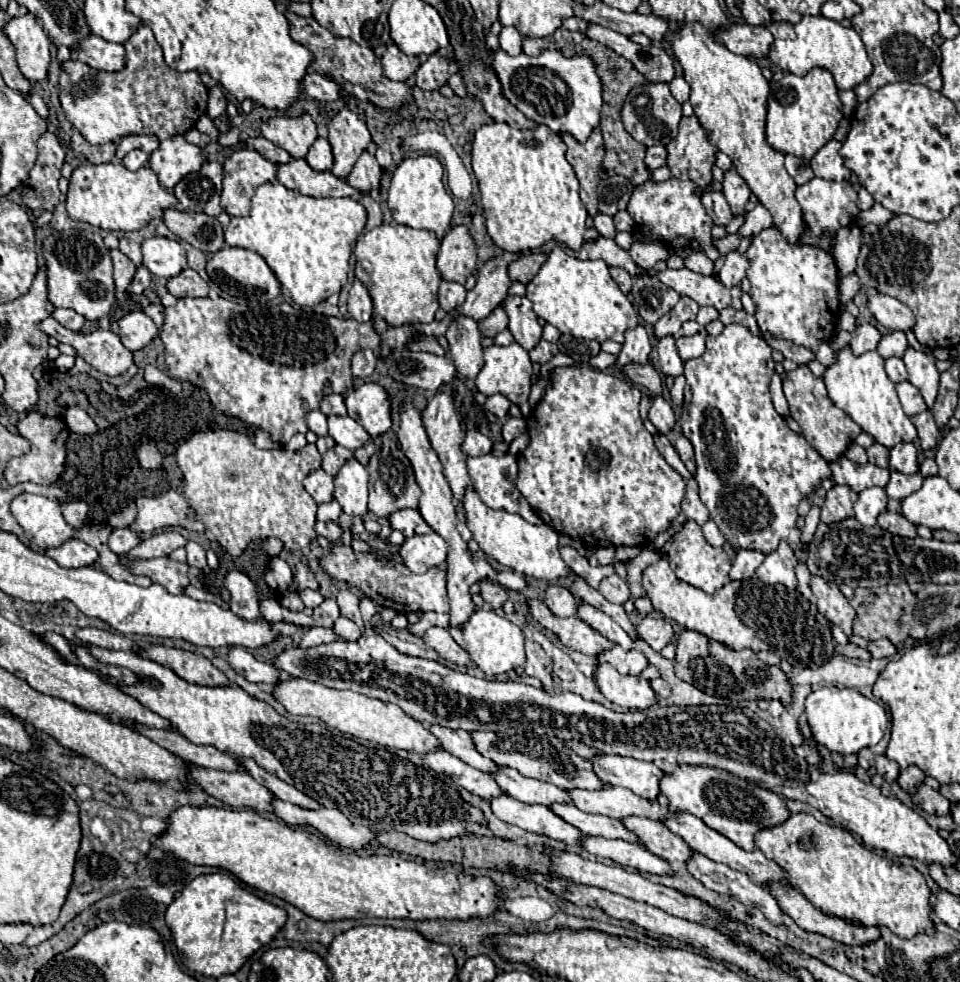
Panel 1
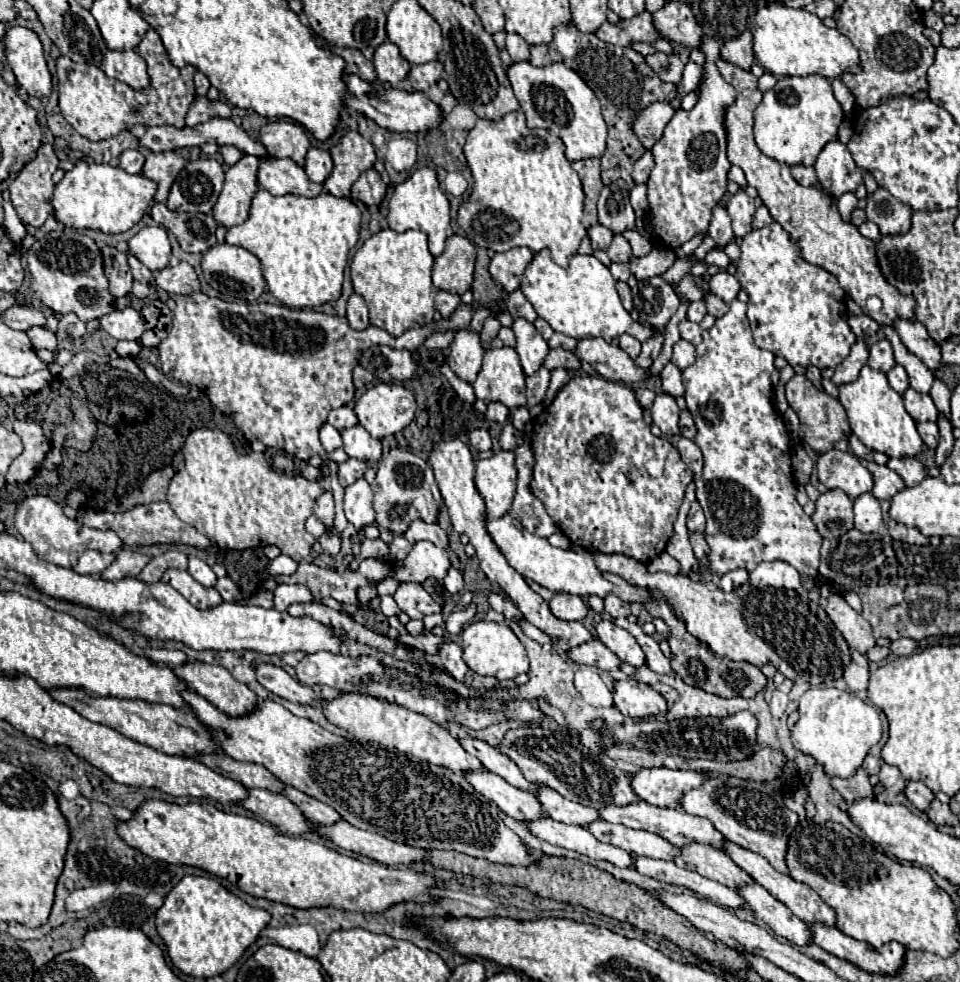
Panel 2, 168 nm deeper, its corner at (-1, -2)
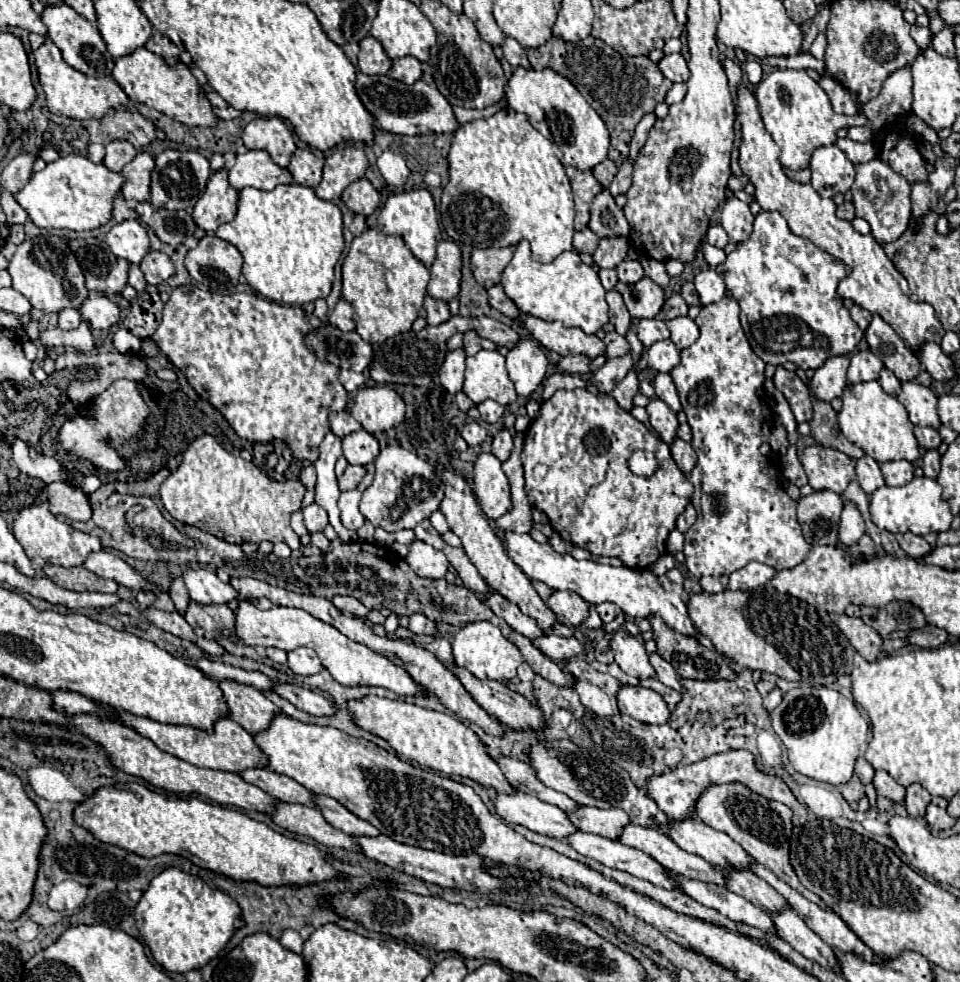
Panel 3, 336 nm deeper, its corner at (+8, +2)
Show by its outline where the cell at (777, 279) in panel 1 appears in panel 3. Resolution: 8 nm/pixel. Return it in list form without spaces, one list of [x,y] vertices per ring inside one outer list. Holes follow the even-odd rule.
[[[761,211],[755,217],[755,229],[749,241],[739,243],[737,249],[727,255],[727,261],[717,265],[715,271],[723,277],[725,287],[741,307],[741,325],[751,349],[769,365],[793,361],[803,371],[819,369],[829,357],[855,351],[863,337],[863,329],[859,329],[859,325],[851,319],[841,297],[837,295],[837,285],[849,275],[849,267],[833,255],[817,249],[811,241],[795,235],[779,213]]]

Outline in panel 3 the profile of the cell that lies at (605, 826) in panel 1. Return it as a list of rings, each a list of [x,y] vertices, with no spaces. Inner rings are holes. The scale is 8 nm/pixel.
[[[631,823],[623,829],[619,841],[623,845],[635,847],[651,855],[653,859],[659,859],[659,863],[663,863],[665,869],[679,873],[683,877],[705,881],[705,883],[715,883],[719,887],[725,887],[727,883],[727,875],[719,867],[707,863],[705,859],[699,859],[697,855],[683,851],[671,837],[667,837],[659,829],[639,827]]]

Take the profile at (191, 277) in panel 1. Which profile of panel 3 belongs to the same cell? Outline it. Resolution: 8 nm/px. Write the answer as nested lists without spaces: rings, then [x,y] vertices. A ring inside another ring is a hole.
[[[149,251],[143,261],[139,263],[143,275],[145,275],[145,281],[151,283],[151,285],[159,285],[163,281],[167,281],[173,273],[175,273],[175,267],[173,267],[173,261],[161,253],[161,251]]]

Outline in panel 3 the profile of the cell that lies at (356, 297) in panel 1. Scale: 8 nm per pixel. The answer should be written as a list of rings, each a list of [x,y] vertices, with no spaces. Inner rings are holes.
[[[339,299],[335,309],[329,313],[329,323],[341,331],[353,331],[355,329],[353,307],[345,299]]]

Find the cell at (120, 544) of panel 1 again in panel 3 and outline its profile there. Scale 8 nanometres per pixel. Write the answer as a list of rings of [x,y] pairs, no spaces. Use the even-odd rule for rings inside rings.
[[[48,500],[42,504],[25,507],[13,523],[13,535],[17,537],[17,541],[23,545],[25,553],[31,559],[41,557],[45,563],[61,565],[61,567],[77,567],[89,557],[89,553],[101,549],[101,543],[99,543],[97,537],[91,537],[87,533],[73,529],[67,523],[57,521],[55,515],[51,515],[51,511],[49,511]]]

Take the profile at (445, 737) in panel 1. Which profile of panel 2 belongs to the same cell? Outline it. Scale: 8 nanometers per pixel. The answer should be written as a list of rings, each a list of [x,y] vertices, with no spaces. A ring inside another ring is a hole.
[[[460,737],[458,739],[460,745],[470,753],[474,755],[488,771],[500,775],[504,781],[508,781],[510,785],[518,787],[518,789],[524,789],[524,791],[536,791],[536,783],[530,783],[524,779],[524,775],[520,773],[520,769],[516,767],[516,763],[512,763],[506,755],[500,755],[500,751],[496,751],[496,747],[480,741],[480,739],[474,739],[474,737]]]

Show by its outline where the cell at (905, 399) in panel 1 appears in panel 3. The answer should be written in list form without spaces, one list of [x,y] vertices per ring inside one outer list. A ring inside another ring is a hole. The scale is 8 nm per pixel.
[[[907,381],[907,383],[903,383],[903,391],[899,393],[897,399],[907,409],[913,425],[933,427],[933,429],[941,427],[941,421],[935,411],[937,395],[929,387],[919,385],[915,381]]]

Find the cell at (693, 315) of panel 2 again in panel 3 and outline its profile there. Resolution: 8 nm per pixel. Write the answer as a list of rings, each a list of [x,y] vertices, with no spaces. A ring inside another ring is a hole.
[[[673,293],[671,297],[667,297],[663,309],[665,309],[665,319],[687,315],[687,303],[683,301],[683,297],[679,293]]]

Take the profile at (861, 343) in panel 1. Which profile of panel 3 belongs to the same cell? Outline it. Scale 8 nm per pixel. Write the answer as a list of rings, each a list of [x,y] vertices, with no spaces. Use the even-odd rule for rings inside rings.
[[[835,357],[815,371],[815,375],[809,381],[809,391],[813,393],[815,399],[829,403],[831,399],[843,395],[847,363],[849,363],[847,357]]]

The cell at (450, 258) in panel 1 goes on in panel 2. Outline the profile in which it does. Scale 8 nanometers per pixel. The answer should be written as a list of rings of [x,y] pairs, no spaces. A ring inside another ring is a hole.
[[[464,235],[446,239],[446,249],[434,259],[432,279],[438,289],[462,295],[472,285],[476,249]]]

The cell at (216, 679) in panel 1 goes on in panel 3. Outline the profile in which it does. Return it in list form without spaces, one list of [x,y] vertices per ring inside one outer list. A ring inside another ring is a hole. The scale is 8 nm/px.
[[[221,681],[219,685],[229,705],[229,717],[251,735],[265,731],[269,723],[281,715],[281,709],[253,687],[235,681]]]

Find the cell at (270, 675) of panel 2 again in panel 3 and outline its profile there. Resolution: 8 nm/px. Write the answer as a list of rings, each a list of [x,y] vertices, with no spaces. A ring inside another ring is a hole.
[[[277,683],[275,685],[275,691],[291,701],[297,709],[309,713],[309,715],[335,715],[337,713],[337,707],[325,699],[323,695],[319,695],[317,691],[311,691],[311,689],[305,689],[305,687],[299,687],[299,685],[289,685],[289,683]]]

